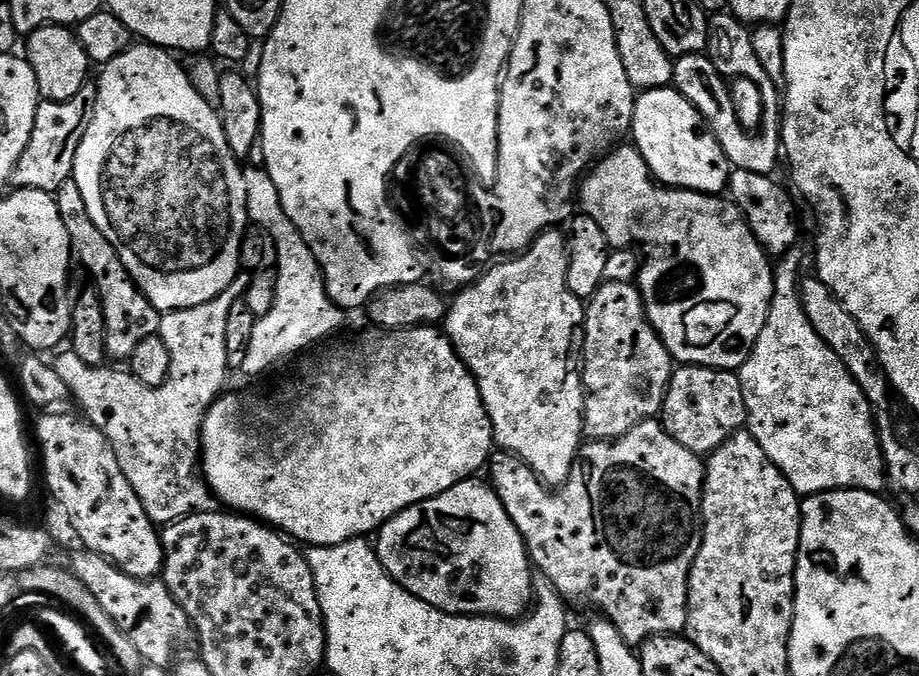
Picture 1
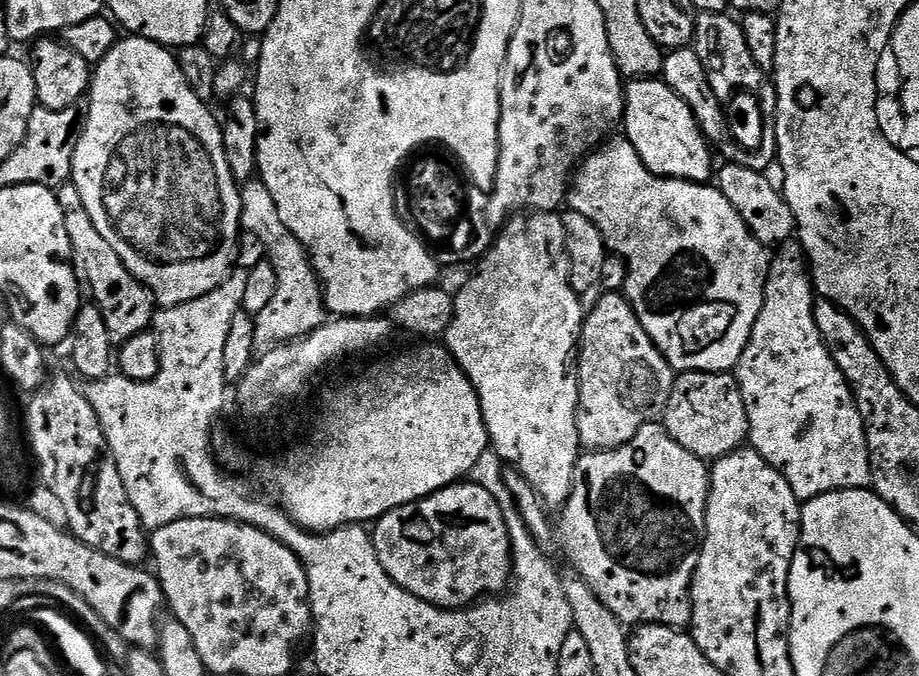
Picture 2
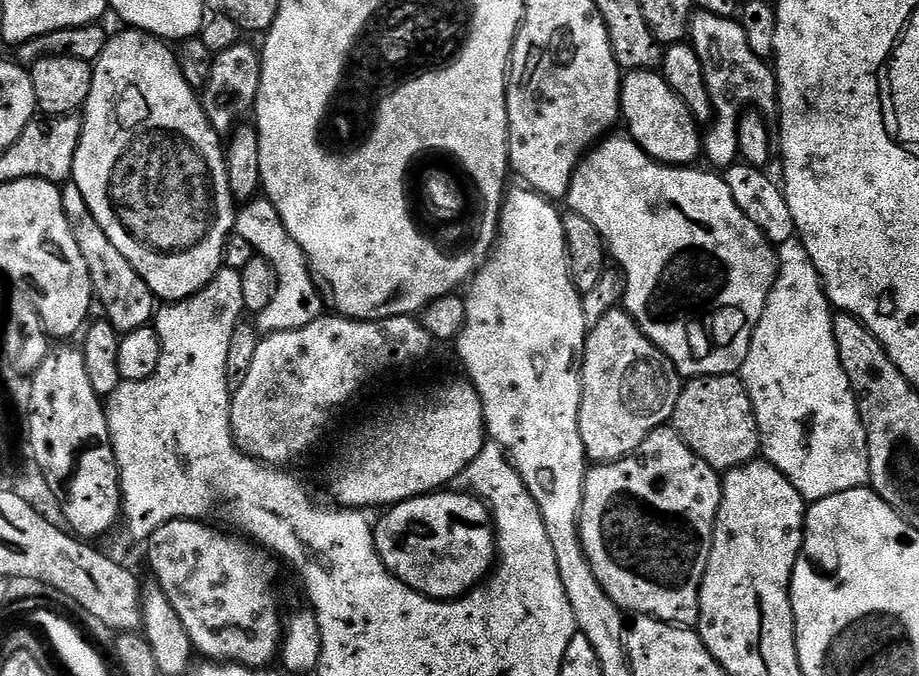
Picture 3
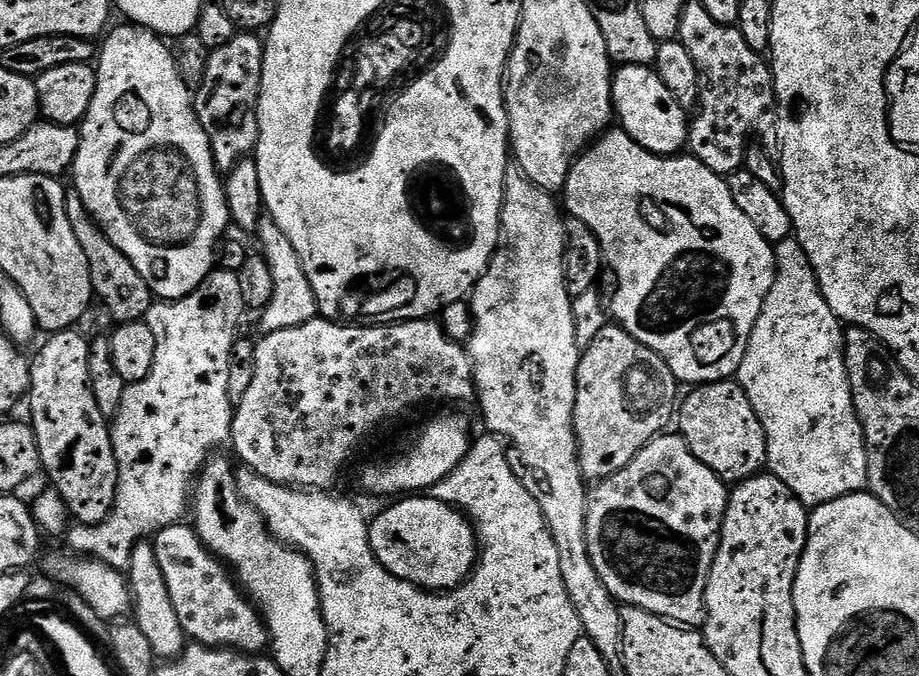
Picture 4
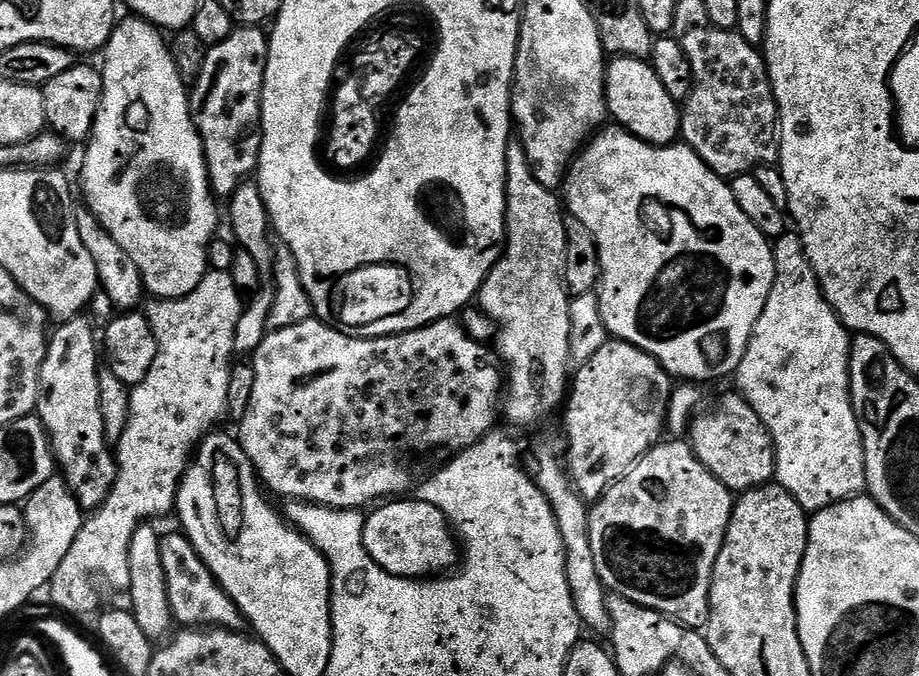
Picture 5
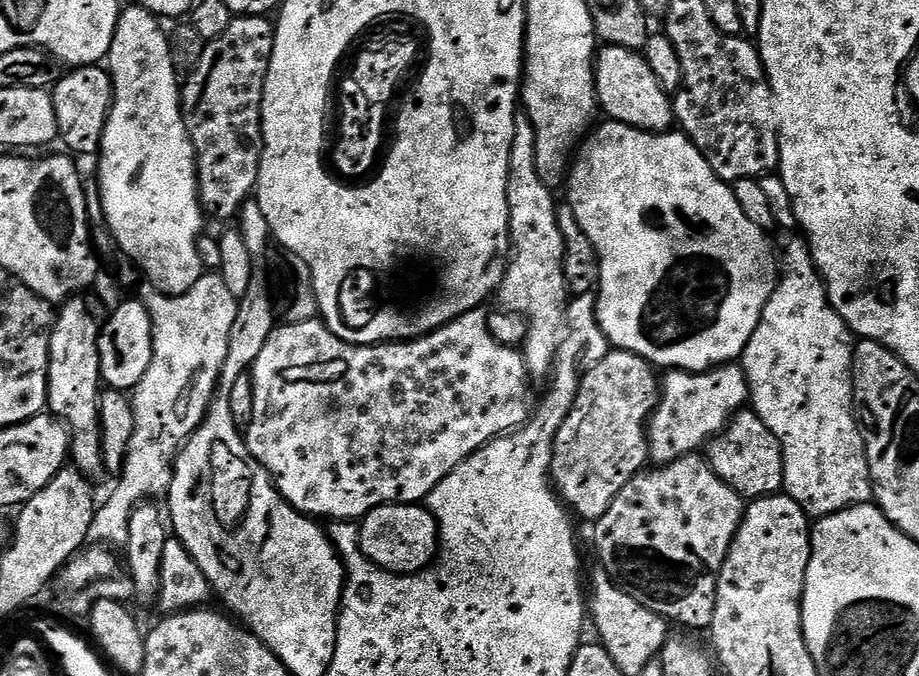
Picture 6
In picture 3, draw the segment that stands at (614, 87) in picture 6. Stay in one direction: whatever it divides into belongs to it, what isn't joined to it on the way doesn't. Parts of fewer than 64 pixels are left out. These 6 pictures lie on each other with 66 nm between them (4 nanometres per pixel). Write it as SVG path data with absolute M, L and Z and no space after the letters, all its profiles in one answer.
M659 71L630 72L623 77L620 111L623 123L628 123L627 135L652 159L669 166L692 166L701 159L702 132L698 122Z

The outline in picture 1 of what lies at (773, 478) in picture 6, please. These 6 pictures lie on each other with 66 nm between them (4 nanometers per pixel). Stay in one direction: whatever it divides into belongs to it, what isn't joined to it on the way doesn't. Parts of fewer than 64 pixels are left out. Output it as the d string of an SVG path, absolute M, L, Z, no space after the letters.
M701 364L677 367L664 392L658 419L670 438L686 446L686 450L697 454L712 453L734 432L741 431L748 419L739 375L732 370L703 368Z

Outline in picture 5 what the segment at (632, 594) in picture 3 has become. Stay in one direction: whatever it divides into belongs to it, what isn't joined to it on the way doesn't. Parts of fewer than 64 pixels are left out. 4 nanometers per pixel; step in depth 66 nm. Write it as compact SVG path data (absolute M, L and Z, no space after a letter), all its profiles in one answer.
M672 438L669 441L669 444L661 442L656 447L651 448L621 480L613 482L606 490L606 494L602 494L600 499L591 505L588 513L590 518L590 542L594 546L594 562L598 562L598 574L609 593L626 598L643 608L660 612L664 616L678 621L679 624L683 624L685 628L700 630L708 622L712 575L714 574L714 566L718 562L718 554L724 545L726 530L730 526L734 494L729 488L722 486L722 482L718 482L718 478L714 478L714 474L710 474L710 470L706 470L706 466L702 466L702 462L692 453L691 443L680 438Z

